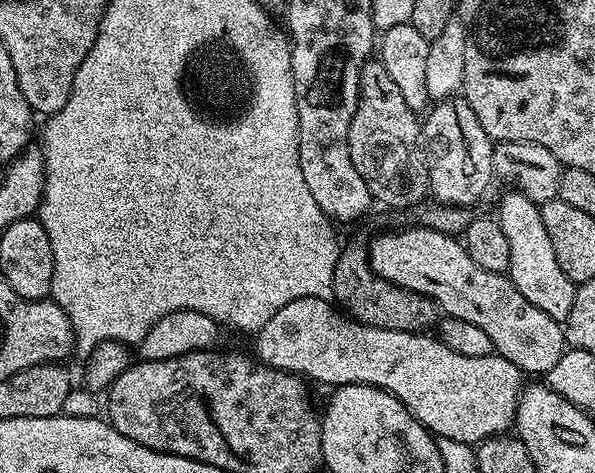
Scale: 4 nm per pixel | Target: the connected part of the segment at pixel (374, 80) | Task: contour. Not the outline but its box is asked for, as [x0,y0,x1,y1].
[348,60,430,206]

